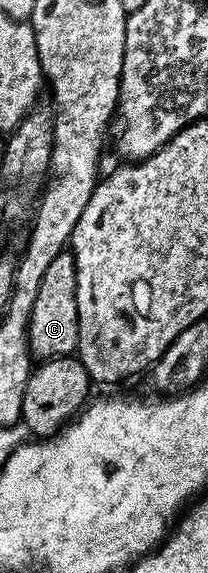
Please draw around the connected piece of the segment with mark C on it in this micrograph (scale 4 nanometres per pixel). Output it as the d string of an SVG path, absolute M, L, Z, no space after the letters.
M70 252L54 256L42 275L38 297L34 300L32 315L28 318L28 347L36 360L66 358L77 353L78 300L76 299L76 257Z

